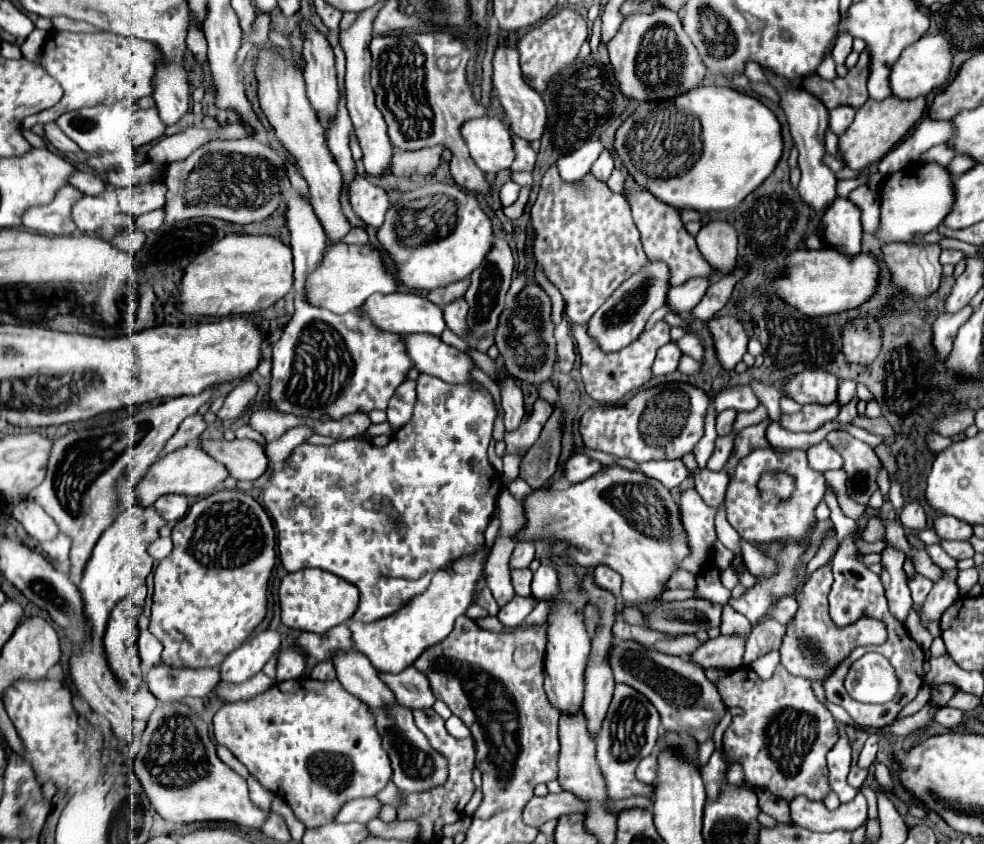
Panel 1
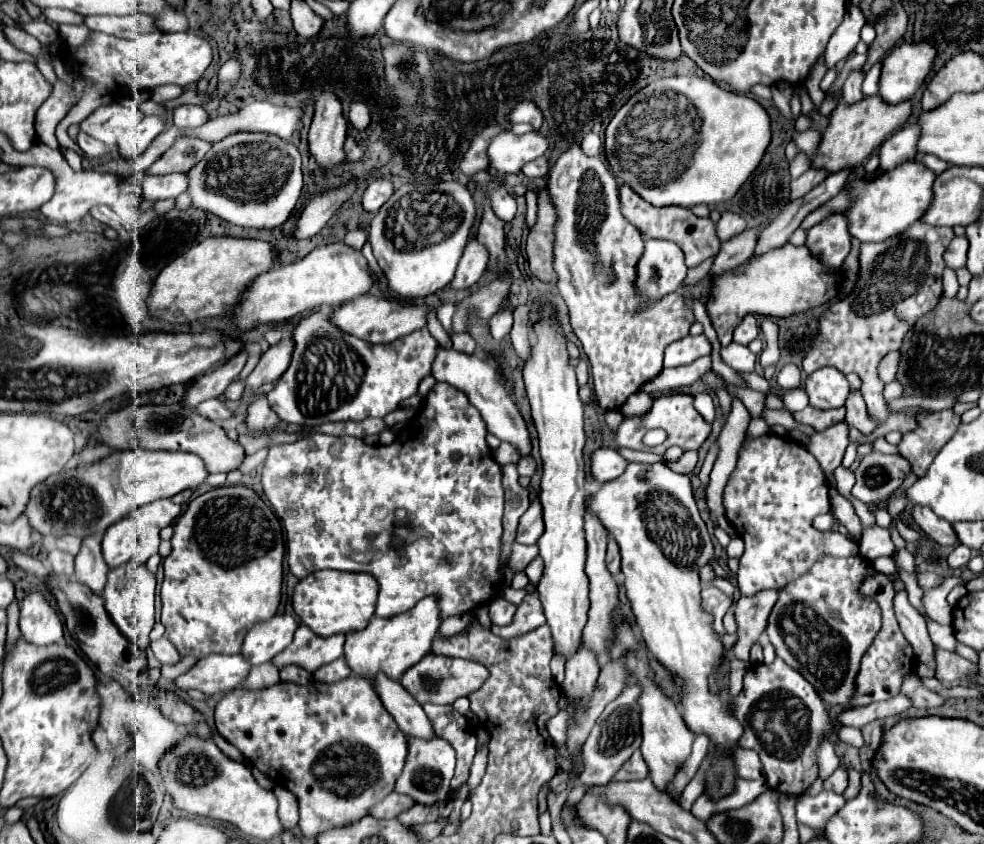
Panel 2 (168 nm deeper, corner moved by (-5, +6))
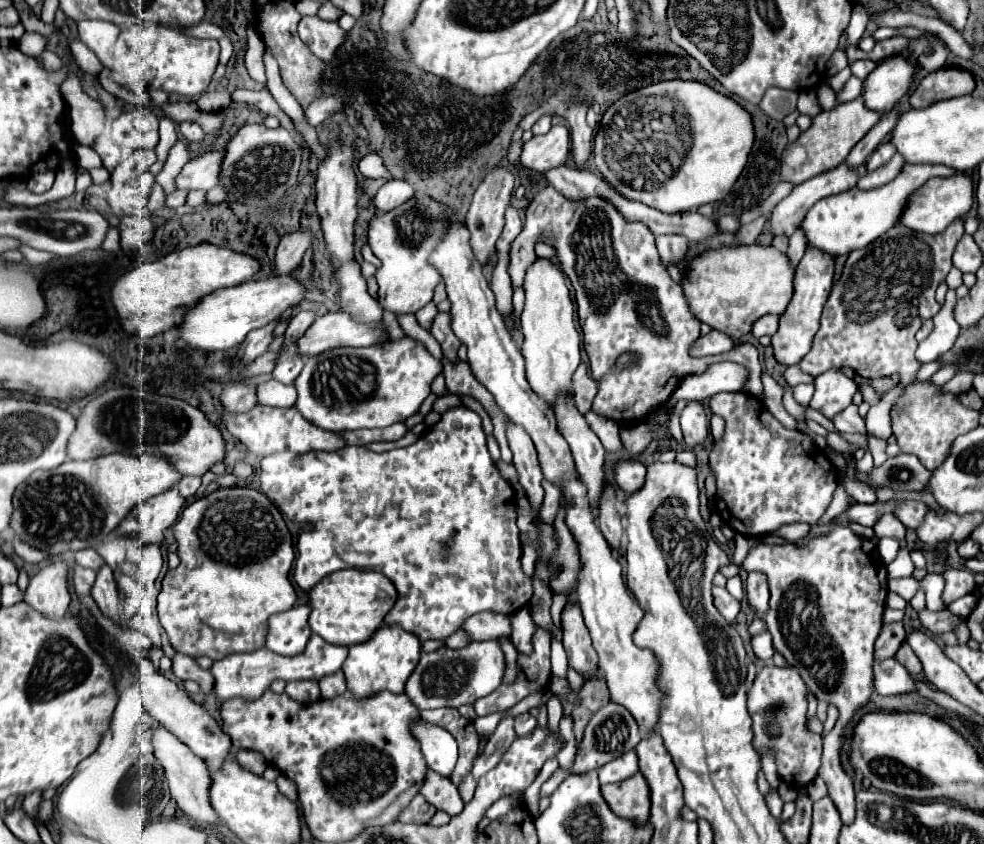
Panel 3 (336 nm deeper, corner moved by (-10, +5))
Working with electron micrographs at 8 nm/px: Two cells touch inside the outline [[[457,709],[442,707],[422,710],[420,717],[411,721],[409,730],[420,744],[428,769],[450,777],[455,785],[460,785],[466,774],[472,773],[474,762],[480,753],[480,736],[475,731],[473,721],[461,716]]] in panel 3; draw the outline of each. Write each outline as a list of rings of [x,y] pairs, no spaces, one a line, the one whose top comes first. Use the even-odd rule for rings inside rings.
[[[442,707],[420,711],[420,718],[445,727],[458,743],[458,759],[451,773],[450,780],[460,785],[466,774],[472,773],[472,768],[479,755],[480,736],[475,731],[473,721],[459,714],[458,708]]]
[[[420,717],[411,721],[409,730],[420,744],[428,769],[451,777],[458,759],[458,743],[454,736],[447,732],[445,727]]]

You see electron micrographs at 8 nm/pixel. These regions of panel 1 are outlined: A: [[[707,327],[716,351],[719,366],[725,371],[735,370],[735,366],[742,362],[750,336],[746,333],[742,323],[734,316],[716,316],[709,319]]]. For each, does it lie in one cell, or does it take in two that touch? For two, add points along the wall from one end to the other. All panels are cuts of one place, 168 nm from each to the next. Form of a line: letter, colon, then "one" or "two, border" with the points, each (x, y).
A: one

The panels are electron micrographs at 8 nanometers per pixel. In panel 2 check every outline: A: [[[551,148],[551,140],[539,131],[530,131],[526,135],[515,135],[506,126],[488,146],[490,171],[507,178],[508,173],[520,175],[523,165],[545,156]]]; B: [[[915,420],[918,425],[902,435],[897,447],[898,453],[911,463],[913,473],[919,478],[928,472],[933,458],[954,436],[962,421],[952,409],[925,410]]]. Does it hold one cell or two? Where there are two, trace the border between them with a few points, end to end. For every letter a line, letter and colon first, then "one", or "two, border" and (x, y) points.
A: one
B: one

